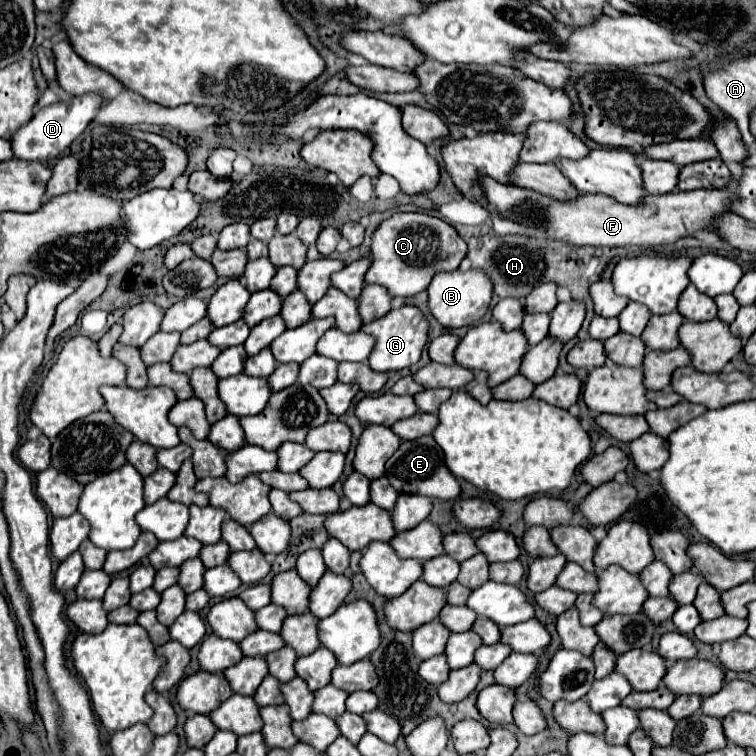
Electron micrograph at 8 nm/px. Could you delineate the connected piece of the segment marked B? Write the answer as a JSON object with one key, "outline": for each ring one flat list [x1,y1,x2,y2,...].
{"outline":[[469,269,469,271,451,271,451,273,437,273,427,287,429,293,429,311,431,315,447,329,455,327,465,327,465,325,475,325,489,309,491,295,493,295,493,285,489,277,479,271,479,269]]}

